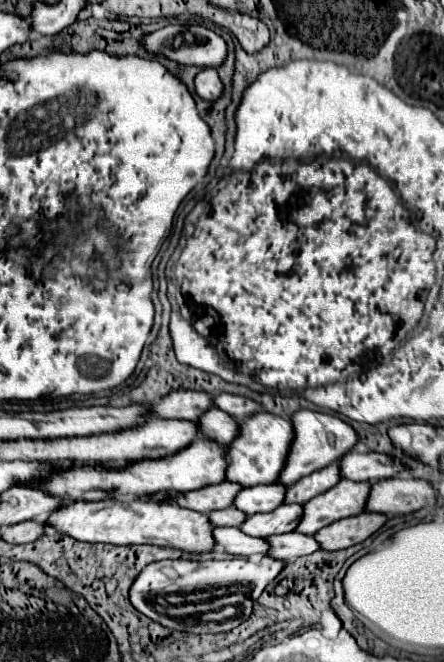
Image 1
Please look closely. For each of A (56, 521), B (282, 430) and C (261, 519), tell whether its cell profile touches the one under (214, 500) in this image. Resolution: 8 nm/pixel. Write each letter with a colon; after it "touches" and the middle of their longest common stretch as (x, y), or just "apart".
A: touches (186, 508)
B: touches (234, 482)
C: apart

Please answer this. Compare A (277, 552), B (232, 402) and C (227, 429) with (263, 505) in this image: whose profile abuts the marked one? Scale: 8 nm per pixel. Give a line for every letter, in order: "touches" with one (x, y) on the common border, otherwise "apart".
A: apart
B: apart
C: apart

